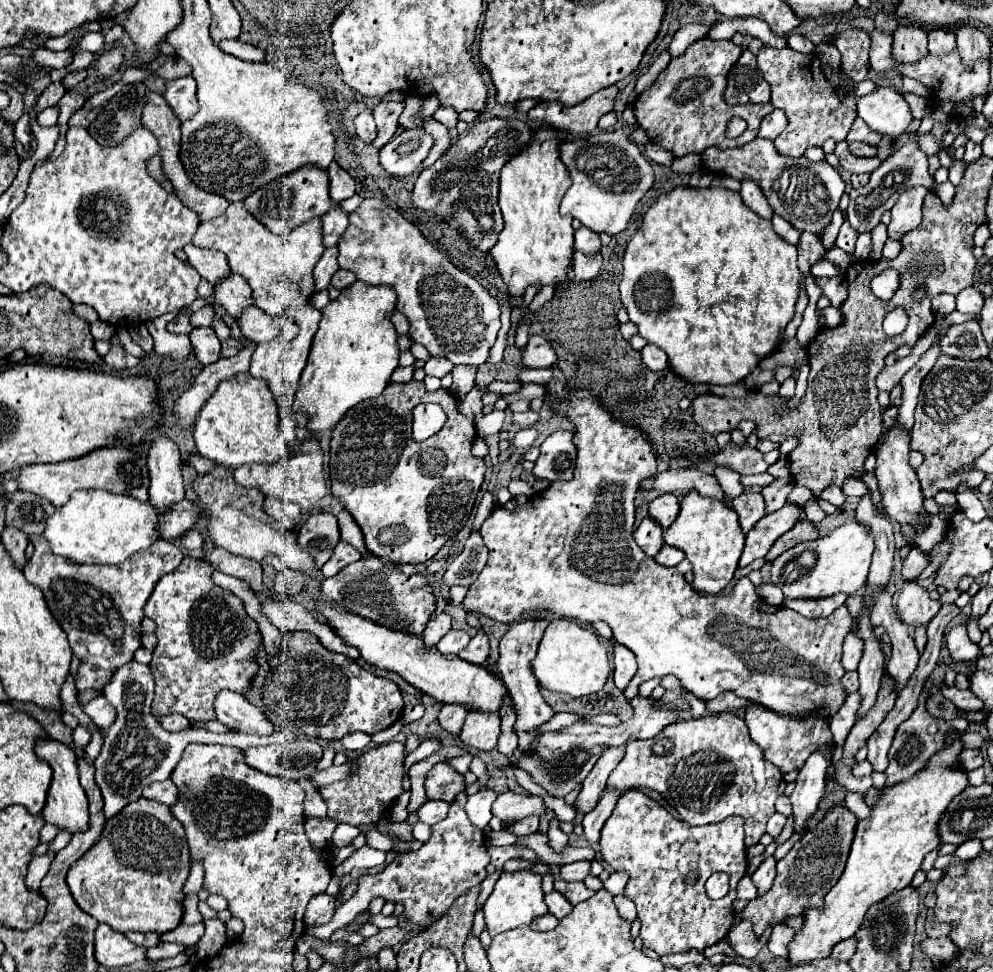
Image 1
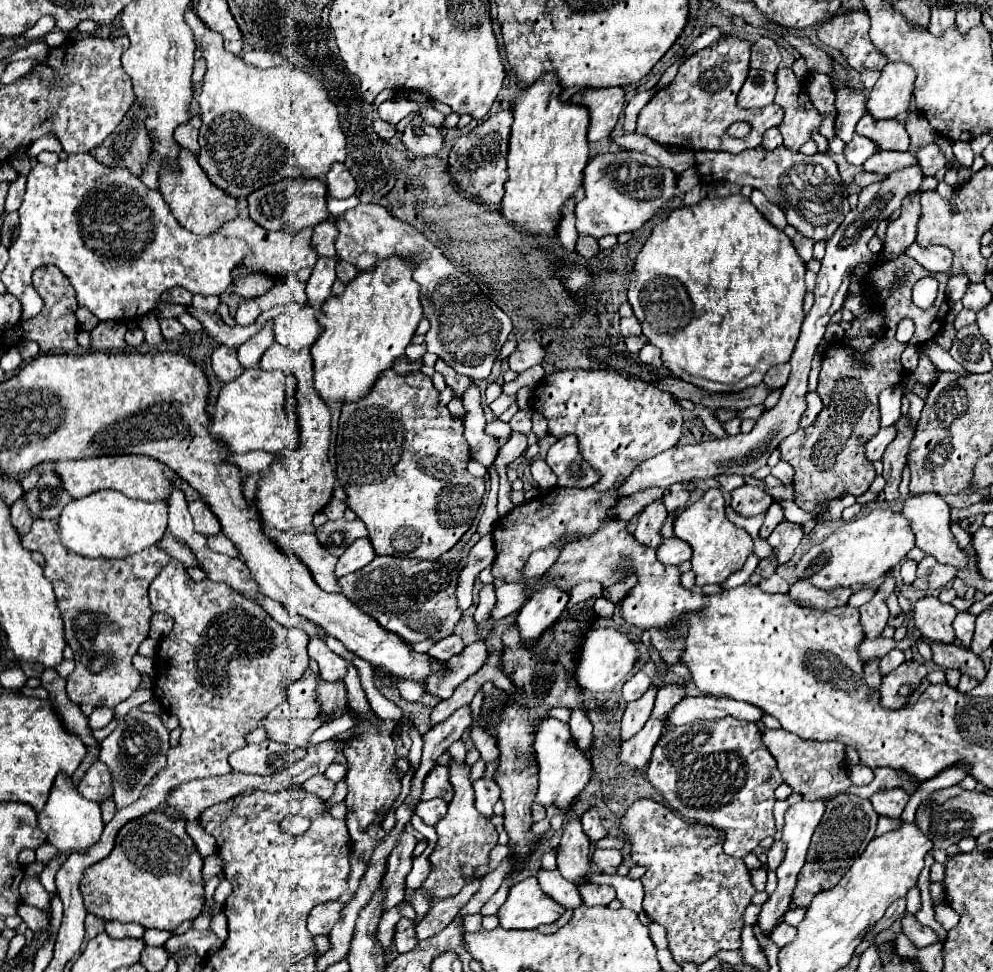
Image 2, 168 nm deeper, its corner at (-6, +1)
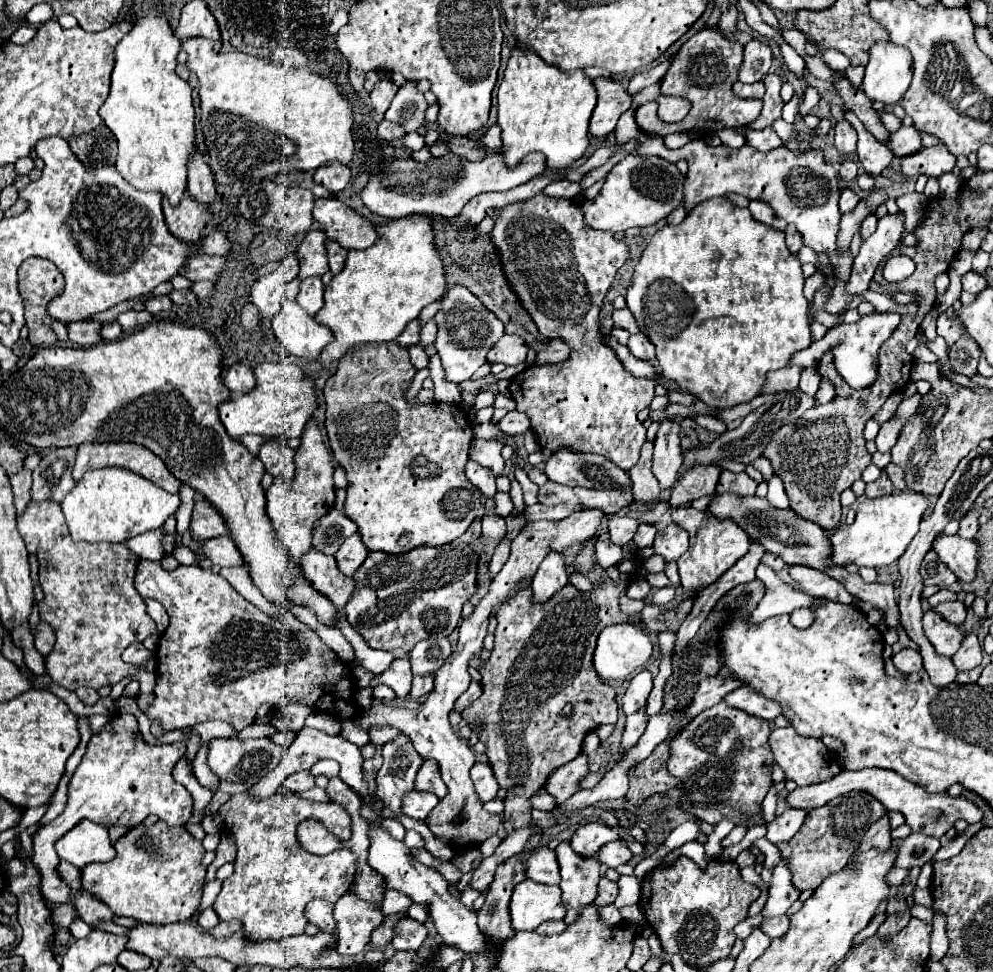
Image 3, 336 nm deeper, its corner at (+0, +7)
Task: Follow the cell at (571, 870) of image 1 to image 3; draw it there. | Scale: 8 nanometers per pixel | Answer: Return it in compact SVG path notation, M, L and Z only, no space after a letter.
M612 841L602 845L602 849L598 851L598 861L604 863L606 867L618 867L622 863L628 863L632 857L632 851L628 849L628 845L624 841Z

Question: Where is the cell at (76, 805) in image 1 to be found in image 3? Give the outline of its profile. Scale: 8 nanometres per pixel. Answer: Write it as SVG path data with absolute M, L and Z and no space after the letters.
M80 821L70 833L56 841L56 853L60 859L76 867L88 863L106 863L114 857L114 847L108 837L108 829L94 821Z

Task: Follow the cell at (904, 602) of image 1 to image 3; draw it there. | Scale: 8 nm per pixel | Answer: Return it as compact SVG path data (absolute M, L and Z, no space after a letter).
M932 609L924 613L922 621L924 621L924 633L934 645L936 653L952 657L964 639L964 631L956 625L950 625L940 613L934 613Z

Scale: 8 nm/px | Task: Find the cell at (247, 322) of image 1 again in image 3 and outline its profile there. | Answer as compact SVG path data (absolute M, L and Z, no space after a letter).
M286 299L280 313L272 321L272 331L292 355L306 359L318 359L320 351L332 341L328 327L320 325L298 303Z

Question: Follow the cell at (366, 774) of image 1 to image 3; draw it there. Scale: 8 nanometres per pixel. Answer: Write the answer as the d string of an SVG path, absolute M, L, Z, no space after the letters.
M298 771L298 773L292 773L290 777L286 777L284 781L284 787L292 793L302 793L302 791L308 791L312 789L316 783L314 783L314 775L310 771Z

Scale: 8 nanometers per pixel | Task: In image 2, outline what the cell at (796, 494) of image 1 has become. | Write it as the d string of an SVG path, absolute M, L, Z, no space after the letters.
M782 521L772 537L768 537L768 543L776 549L776 559L778 563L788 563L796 551L796 547L800 545L804 533L802 533L802 527L796 525L796 523L790 523L790 521Z

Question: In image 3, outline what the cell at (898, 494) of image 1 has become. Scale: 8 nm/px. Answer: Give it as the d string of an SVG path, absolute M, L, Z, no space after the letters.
M938 535L932 549L960 581L972 581L976 577L976 541L968 541L958 535Z

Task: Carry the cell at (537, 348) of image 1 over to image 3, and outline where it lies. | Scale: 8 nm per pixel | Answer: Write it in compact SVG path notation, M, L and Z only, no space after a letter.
M504 335L488 351L488 361L504 363L508 367L516 367L516 365L524 363L526 353L528 353L528 347L526 347L522 337L518 337L518 335Z

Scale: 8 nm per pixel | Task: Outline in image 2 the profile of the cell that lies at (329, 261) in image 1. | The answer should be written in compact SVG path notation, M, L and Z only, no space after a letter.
M336 257L332 259L318 259L308 283L306 283L306 297L308 297L308 305L312 309L320 309L322 303L330 297L332 291L332 283L336 281Z

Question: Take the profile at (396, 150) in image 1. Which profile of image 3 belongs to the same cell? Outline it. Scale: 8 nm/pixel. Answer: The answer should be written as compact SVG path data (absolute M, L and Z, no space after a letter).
M412 81L400 87L390 109L384 115L388 121L404 127L408 133L418 131L418 127L424 125L424 113L428 109L428 103L424 101L422 93L418 93L414 87L416 83Z

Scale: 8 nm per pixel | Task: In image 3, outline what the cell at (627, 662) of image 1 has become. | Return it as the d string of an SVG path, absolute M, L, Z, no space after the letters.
M642 669L638 675L634 675L630 679L630 685L622 697L624 713L630 715L630 713L638 711L646 703L650 691L652 691L652 673L648 669Z

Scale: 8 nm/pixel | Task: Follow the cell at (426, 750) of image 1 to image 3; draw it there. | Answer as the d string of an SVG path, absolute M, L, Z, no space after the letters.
M383 818L381 823L384 829L389 832L393 838L400 841L404 839L406 829L400 822L394 819Z

